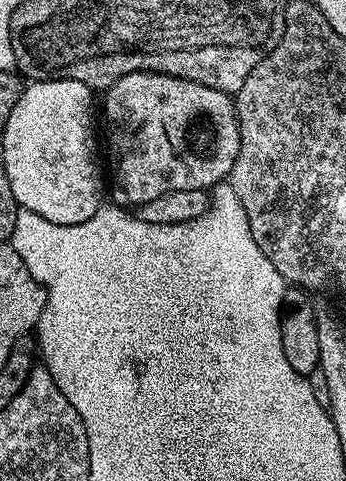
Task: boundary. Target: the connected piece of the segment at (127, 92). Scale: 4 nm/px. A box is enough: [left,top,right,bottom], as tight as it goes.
[103,71,241,209]

